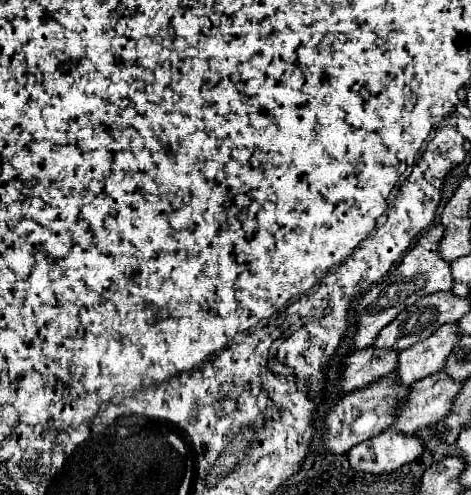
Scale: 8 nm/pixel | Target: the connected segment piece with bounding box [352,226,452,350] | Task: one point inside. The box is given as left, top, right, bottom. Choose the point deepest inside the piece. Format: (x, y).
(421, 272)

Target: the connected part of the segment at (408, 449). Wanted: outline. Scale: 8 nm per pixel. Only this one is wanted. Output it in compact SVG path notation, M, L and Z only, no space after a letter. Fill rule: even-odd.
M384 430L382 434L356 444L348 452L348 462L356 472L388 474L416 460L422 450L422 442L416 436Z

